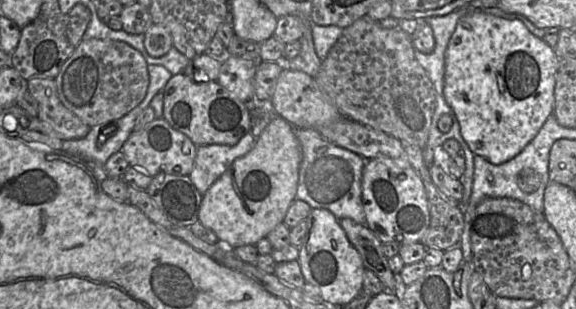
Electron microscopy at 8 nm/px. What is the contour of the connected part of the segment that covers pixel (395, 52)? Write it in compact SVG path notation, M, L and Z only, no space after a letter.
M368 16L343 28L343 34L313 77L343 117L423 149L435 108L435 89L415 58L411 35L383 28Z

